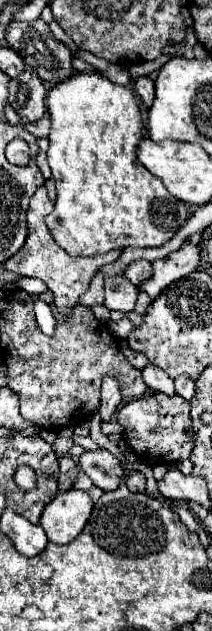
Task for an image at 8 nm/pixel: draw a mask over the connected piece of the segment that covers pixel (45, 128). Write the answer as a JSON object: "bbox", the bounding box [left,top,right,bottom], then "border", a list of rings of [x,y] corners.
{"bbox":[18,112,51,138],"border":[[[46,112],[43,118],[34,124],[19,123],[18,125],[23,126],[23,128],[37,138],[48,138],[51,129],[51,120],[49,114]]]}

